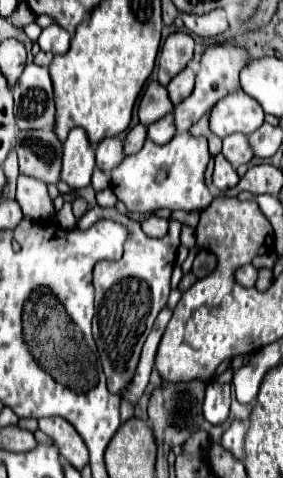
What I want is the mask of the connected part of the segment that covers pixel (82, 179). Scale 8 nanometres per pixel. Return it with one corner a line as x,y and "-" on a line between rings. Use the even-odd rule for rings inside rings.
83,127
69,131
69,137
63,143
63,171
61,181
71,189
83,189
91,183
91,173
95,169
95,153
87,139

